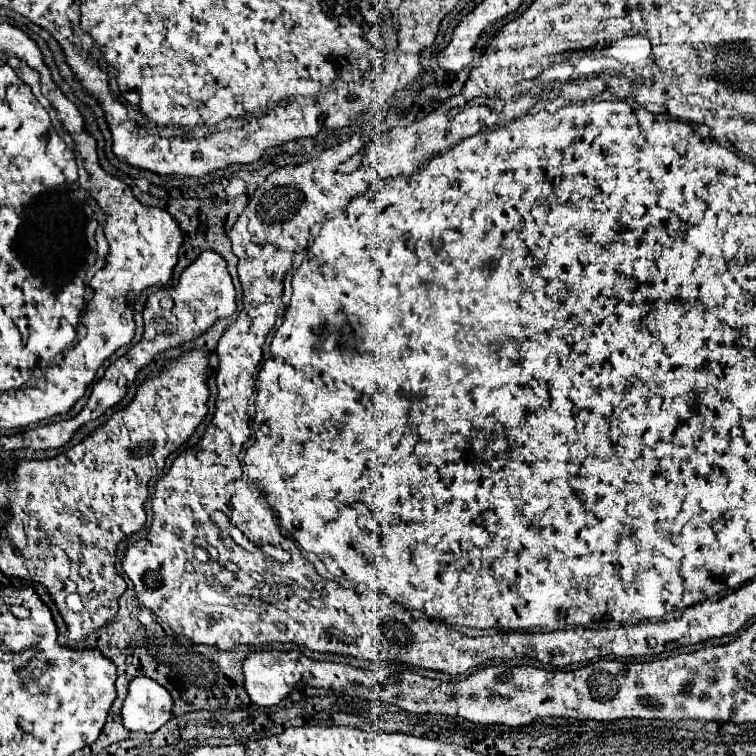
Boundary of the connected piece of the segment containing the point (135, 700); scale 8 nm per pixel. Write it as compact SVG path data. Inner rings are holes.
M132 679L120 715L128 731L154 733L172 717L172 697L154 679Z

